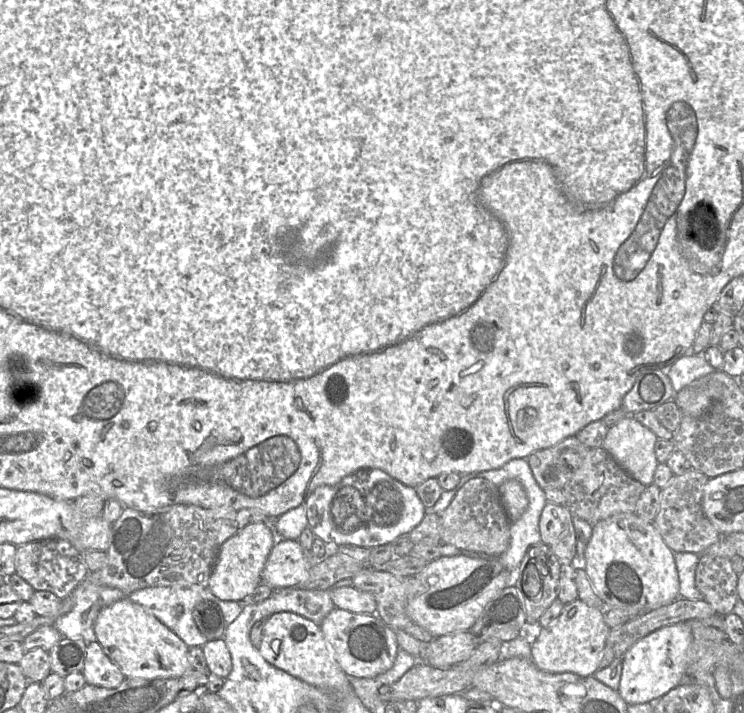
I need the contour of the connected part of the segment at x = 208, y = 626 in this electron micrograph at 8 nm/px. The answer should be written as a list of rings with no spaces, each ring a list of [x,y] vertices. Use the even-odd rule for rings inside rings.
[[[200,600],[193,609],[193,619],[198,630],[208,641],[223,639],[228,625],[221,608],[215,601]]]

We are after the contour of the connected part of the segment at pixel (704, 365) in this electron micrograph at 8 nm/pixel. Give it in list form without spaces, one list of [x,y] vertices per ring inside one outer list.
[[[685,354],[667,369],[673,388],[678,392],[696,379],[715,371],[704,357],[699,354]]]

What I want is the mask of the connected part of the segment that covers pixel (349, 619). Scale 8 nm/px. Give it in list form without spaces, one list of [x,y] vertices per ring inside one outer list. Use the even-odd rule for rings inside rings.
[[[334,608],[319,625],[331,647],[334,657],[348,677],[370,678],[388,671],[394,664],[399,646],[395,630],[386,625],[377,614],[359,614]]]

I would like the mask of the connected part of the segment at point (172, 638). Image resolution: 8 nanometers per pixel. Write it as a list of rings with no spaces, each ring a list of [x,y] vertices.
[[[127,598],[99,611],[94,632],[105,654],[126,677],[179,678],[191,670],[187,657],[189,647],[152,613]]]

